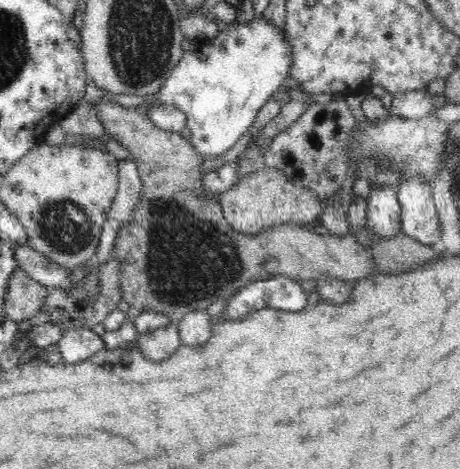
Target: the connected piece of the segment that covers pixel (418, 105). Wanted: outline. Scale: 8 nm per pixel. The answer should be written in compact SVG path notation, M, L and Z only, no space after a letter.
M425 89L399 93L393 98L390 112L406 120L421 119L434 110L431 98Z

